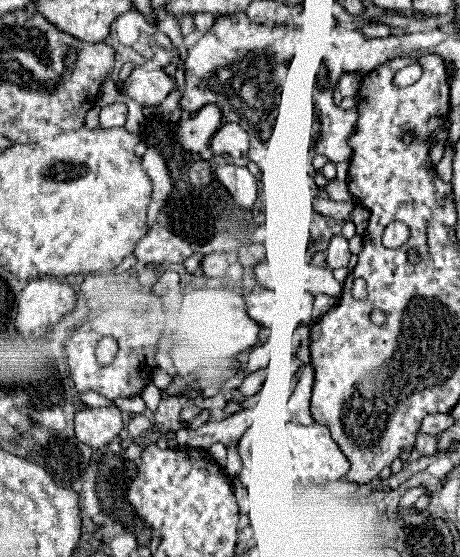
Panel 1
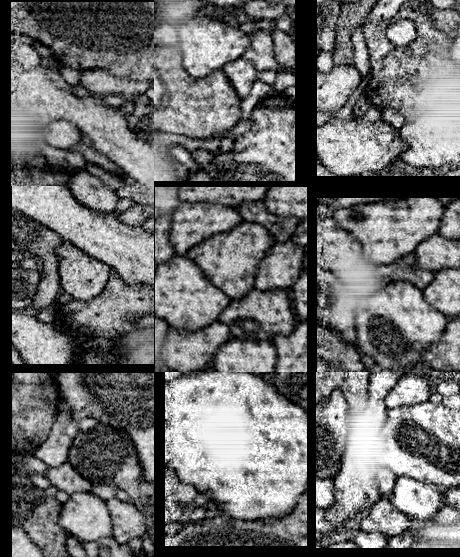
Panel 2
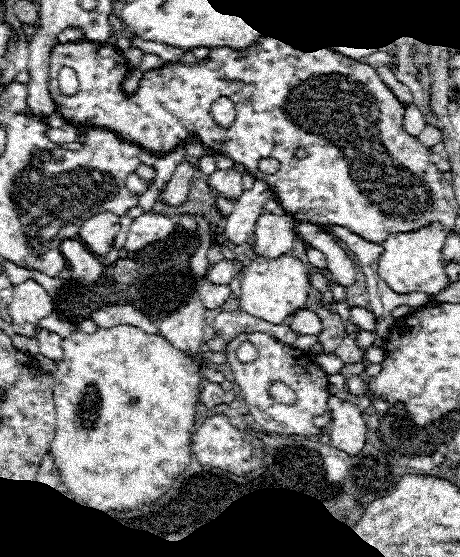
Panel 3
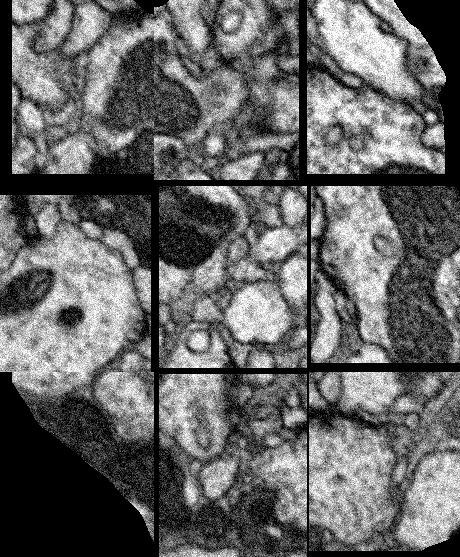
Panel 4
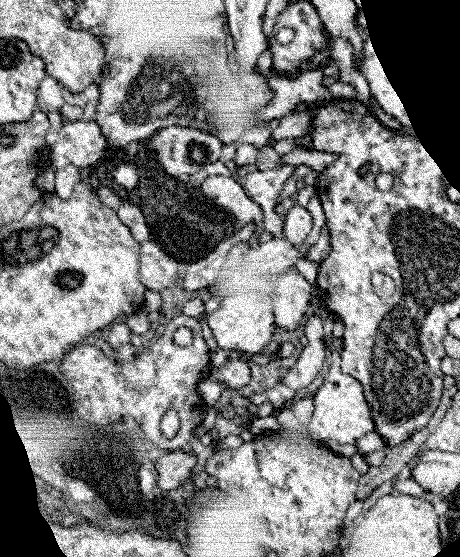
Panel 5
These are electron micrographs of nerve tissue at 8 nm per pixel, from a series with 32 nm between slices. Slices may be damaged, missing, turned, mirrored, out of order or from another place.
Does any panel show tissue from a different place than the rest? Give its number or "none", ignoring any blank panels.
2

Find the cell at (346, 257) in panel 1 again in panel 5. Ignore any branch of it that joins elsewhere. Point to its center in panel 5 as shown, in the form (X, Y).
(299, 224)

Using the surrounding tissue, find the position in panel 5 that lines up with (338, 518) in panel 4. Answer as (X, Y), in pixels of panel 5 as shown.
(288, 541)

